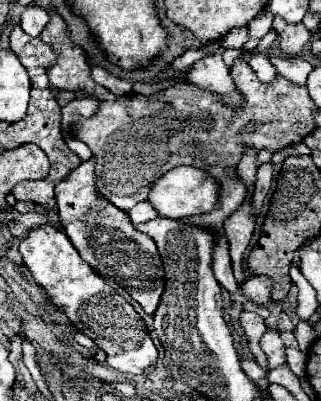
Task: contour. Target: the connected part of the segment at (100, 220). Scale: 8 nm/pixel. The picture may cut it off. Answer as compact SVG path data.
M93 159L81 163L75 171L71 171L69 177L55 187L55 197L61 225L79 251L81 259L91 263L91 267L105 279L121 285L145 309L147 315L153 315L165 291L165 273L159 251L149 235L137 231L129 223L125 211L113 207L113 203L97 195Z

